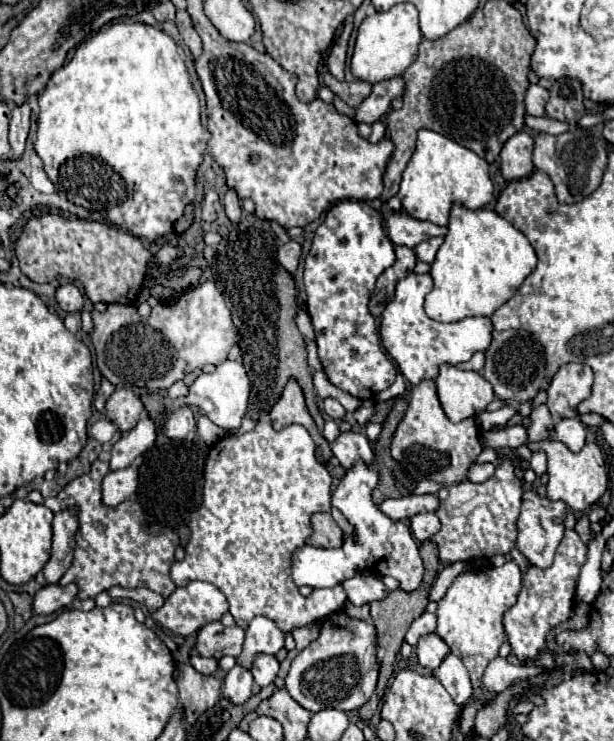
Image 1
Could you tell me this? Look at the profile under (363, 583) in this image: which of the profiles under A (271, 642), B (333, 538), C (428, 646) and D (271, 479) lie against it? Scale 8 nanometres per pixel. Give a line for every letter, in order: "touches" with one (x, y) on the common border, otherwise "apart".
A: apart
B: apart
C: apart
D: touches (344, 591)

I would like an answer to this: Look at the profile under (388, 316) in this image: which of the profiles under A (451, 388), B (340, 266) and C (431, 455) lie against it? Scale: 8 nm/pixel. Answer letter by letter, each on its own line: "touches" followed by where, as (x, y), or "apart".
A: touches (441, 365)
B: touches (383, 347)
C: touches (423, 379)

